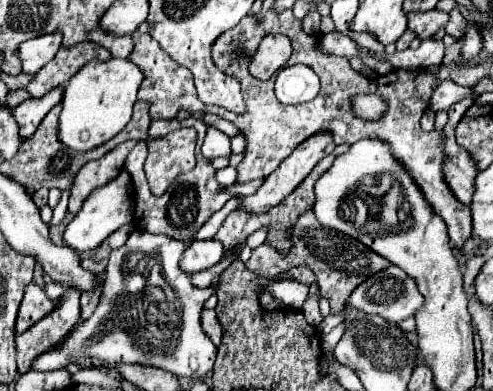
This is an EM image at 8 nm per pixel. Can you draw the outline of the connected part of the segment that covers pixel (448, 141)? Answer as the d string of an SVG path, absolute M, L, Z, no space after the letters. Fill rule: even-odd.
M465 98L451 106L448 111L448 120L443 128L443 178L447 182L447 186L451 188L453 196L463 202L469 204L471 202L471 192L475 188L475 162L467 156L467 152L457 146L455 142L455 129L457 124L465 112L474 103L470 98Z

